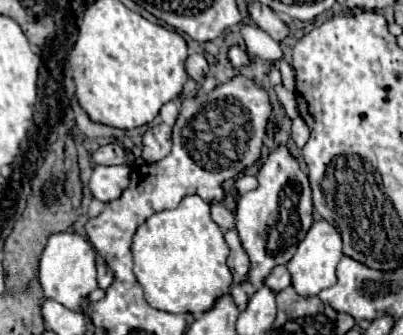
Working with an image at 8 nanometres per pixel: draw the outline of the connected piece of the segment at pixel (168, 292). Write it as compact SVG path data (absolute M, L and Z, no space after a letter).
M197 194L185 196L177 208L163 210L145 220L145 224L141 224L133 236L131 252L133 252L133 272L137 276L137 282L143 286L145 300L157 310L175 314L189 312L197 316L201 312L207 312L219 296L229 292L231 286L231 270L227 266L229 246L223 240L221 228L217 228L217 224L213 224L209 216L209 202L205 202Z

